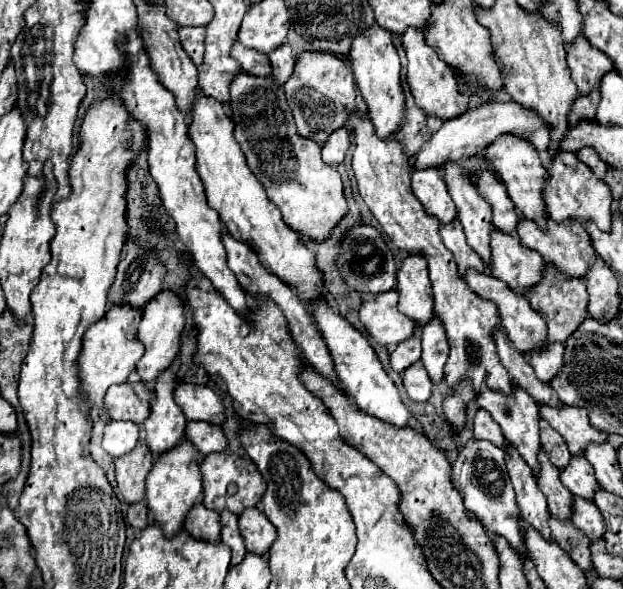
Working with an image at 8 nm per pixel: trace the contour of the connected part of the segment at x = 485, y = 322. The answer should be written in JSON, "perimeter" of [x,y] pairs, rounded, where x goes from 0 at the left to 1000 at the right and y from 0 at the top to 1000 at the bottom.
{"perimeter":[[[570,190],[560,207],[570,211],[567,289],[570,289],[576,326],[586,346],[592,350],[599,367],[608,374],[615,394],[634,411],[634,418],[640,418],[644,424],[657,431],[679,431],[685,438],[689,469],[695,482],[695,503],[698,503],[698,533],[711,543],[721,587],[724,587],[721,615],[714,621],[714,645],[721,659],[727,662],[740,645],[756,645],[762,672],[769,669],[775,649],[788,662],[820,669],[823,649],[820,649],[817,632],[801,615],[795,577],[791,577],[791,564],[804,557],[801,526],[795,516],[769,506],[759,492],[753,492],[743,472],[737,472],[730,438],[711,418],[708,401],[705,401],[708,377],[701,370],[679,363],[679,350],[673,350],[673,340],[660,326],[660,302],[657,302],[660,295],[653,295],[653,265],[647,261],[644,244],[631,234],[621,234],[621,238],[605,234],[602,217],[592,207],[592,200],[583,204],[576,190]]]}

